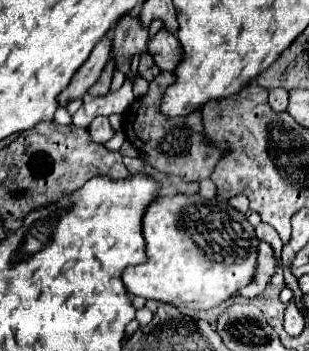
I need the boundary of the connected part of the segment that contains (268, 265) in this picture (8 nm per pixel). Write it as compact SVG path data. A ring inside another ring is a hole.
M260 243L258 245L258 269L256 269L256 275L254 275L254 281L248 285L248 287L244 287L242 289L242 297L256 297L258 293L262 293L266 287L268 287L268 283L270 283L270 279L272 279L272 275L274 275L274 271L276 271L276 257L274 257L274 249L272 249L272 245L270 243Z

